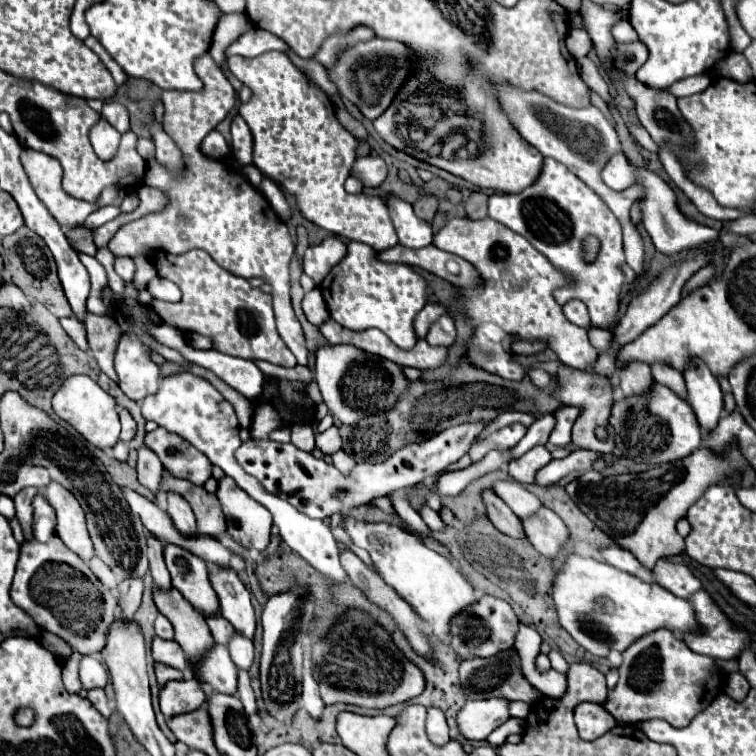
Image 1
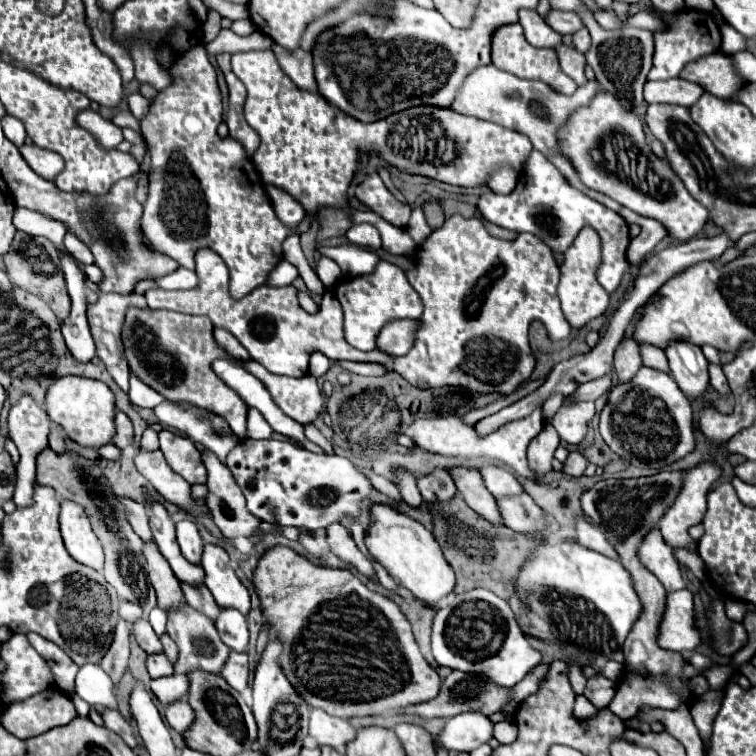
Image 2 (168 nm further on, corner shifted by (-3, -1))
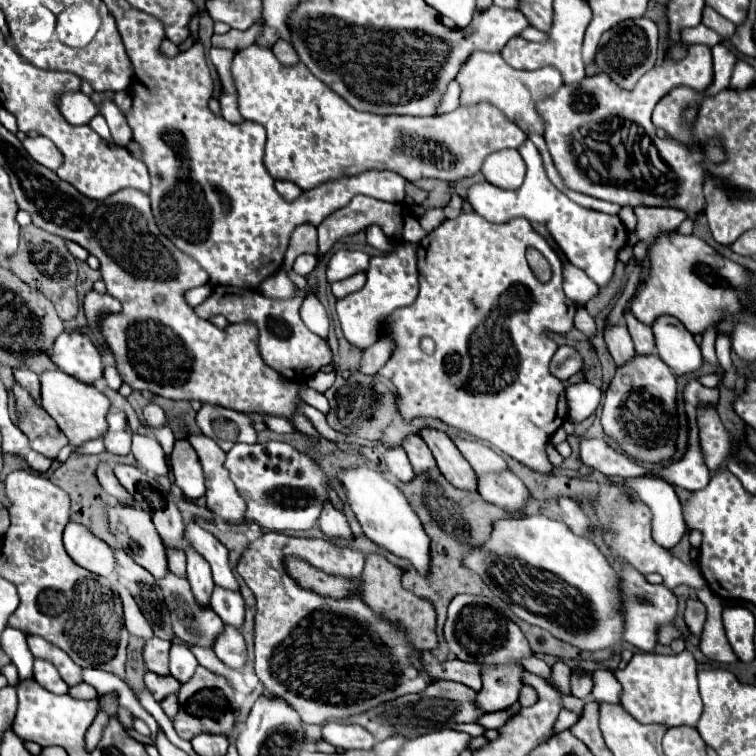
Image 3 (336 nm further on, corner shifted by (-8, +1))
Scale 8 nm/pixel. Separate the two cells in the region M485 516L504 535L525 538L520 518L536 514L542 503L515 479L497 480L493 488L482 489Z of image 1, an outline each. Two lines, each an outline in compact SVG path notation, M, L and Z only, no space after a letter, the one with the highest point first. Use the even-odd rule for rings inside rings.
M508 478L493 482L493 491L519 518L536 514L543 506L534 493L525 489L523 484L515 479Z
M493 488L482 489L482 501L485 507L485 516L492 522L492 525L504 535L514 539L525 538L524 528L521 528L520 518L504 504L504 501L497 497Z

